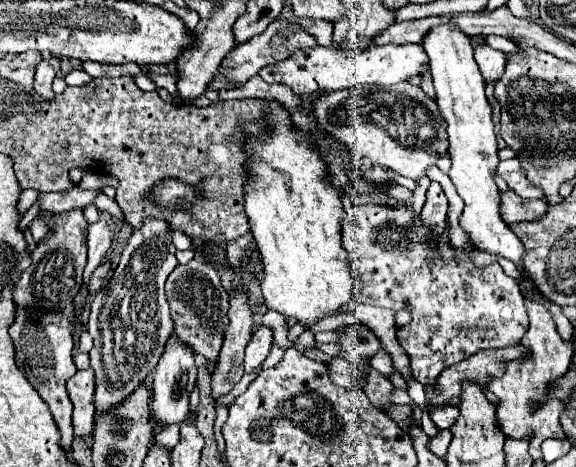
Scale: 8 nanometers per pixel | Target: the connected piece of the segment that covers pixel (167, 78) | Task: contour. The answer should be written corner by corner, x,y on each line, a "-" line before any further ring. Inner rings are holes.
148,69
146,70
146,73
149,77
152,78
152,80
154,81
154,83
156,84
157,87
166,89
173,97
178,96
176,83
174,82
175,78
173,75
155,74

